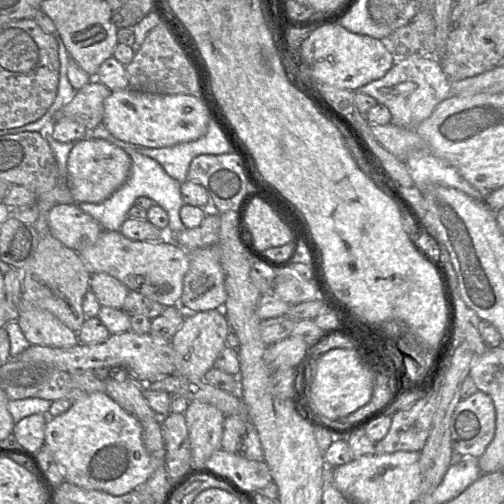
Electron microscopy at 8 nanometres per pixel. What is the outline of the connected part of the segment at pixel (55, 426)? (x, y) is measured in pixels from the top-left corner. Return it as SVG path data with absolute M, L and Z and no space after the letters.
M106 392L73 400L66 412L48 417L44 444L52 450L64 480L84 489L120 496L140 488L153 473L139 421Z

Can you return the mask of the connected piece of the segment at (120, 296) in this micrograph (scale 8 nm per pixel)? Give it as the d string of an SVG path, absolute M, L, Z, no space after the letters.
M92 273L89 288L101 306L110 308L123 308L129 291L123 283L106 273Z

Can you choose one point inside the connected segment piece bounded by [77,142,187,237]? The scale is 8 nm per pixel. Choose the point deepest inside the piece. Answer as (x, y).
(147, 177)

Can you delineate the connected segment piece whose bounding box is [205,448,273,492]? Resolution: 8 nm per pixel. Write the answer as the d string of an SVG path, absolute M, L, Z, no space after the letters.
M223 448L213 452L205 466L229 476L242 489L254 492L273 482L271 471L264 460L249 460Z

